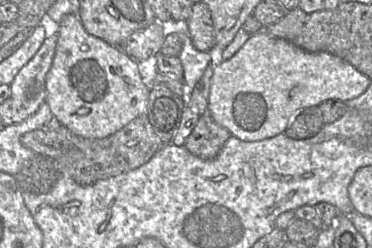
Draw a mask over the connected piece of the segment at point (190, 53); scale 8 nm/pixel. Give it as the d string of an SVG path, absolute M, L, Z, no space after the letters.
M178 32L182 40L182 48L178 58L183 67L183 83L188 89L192 89L201 79L205 70L212 62L208 52L197 50L186 32Z

